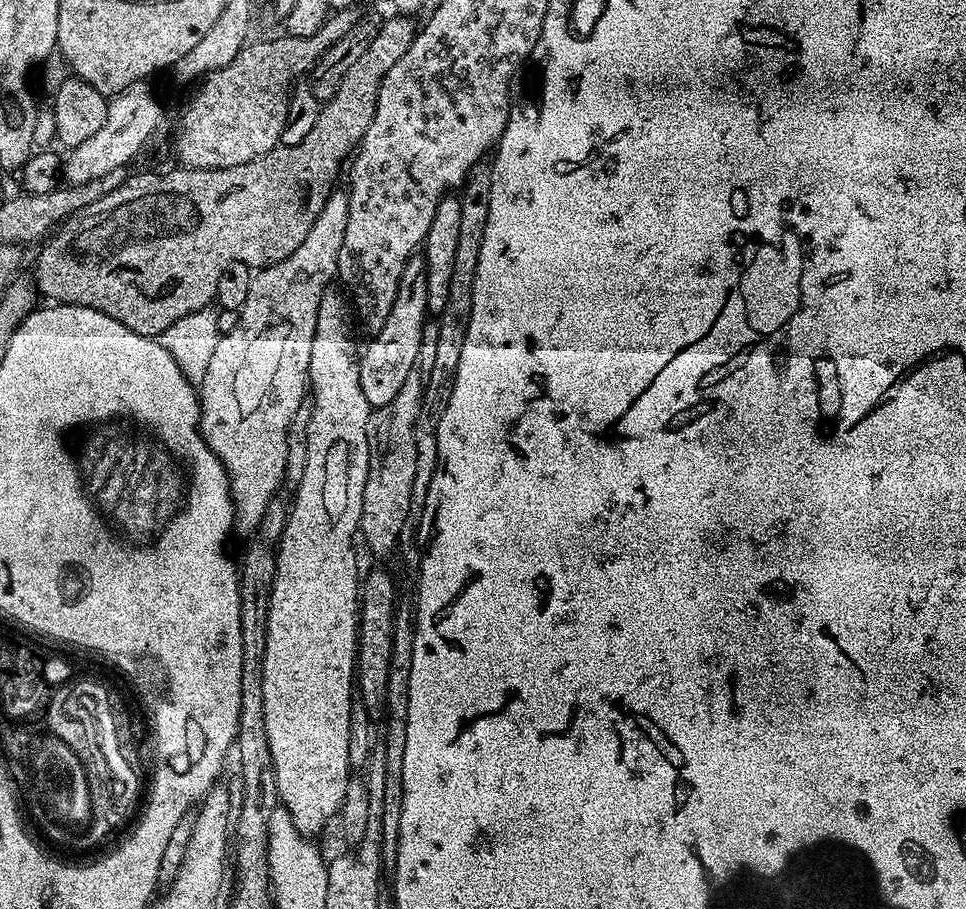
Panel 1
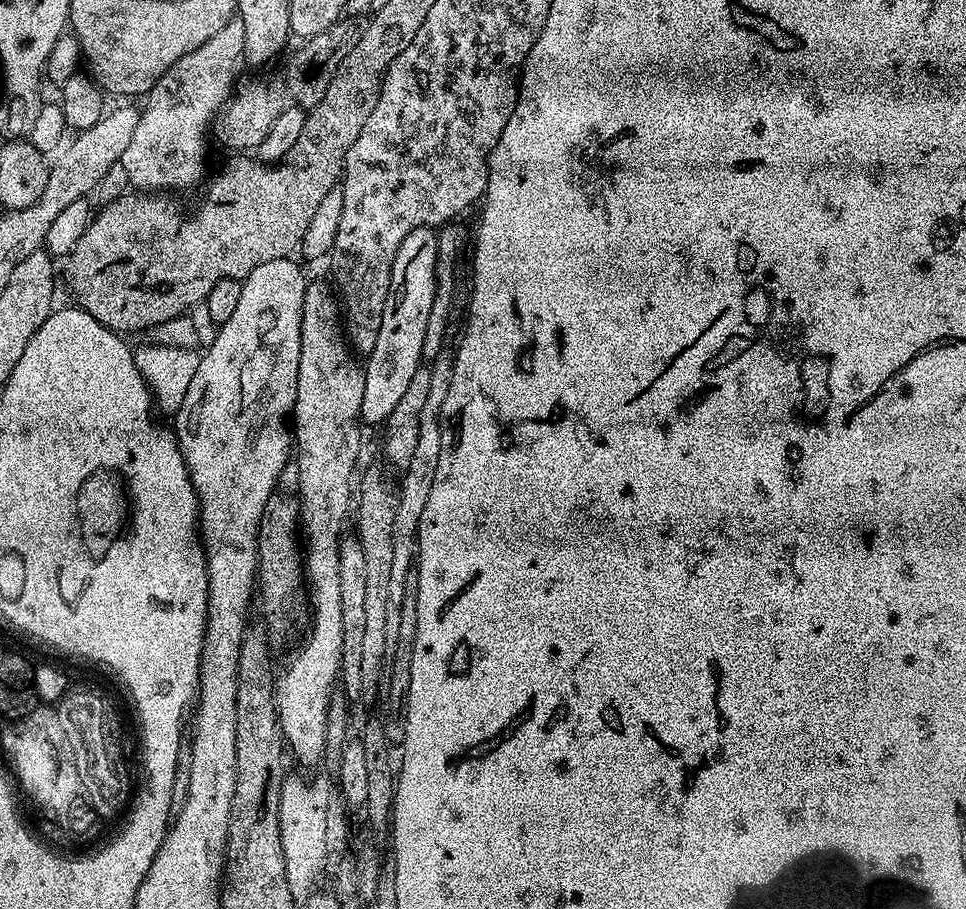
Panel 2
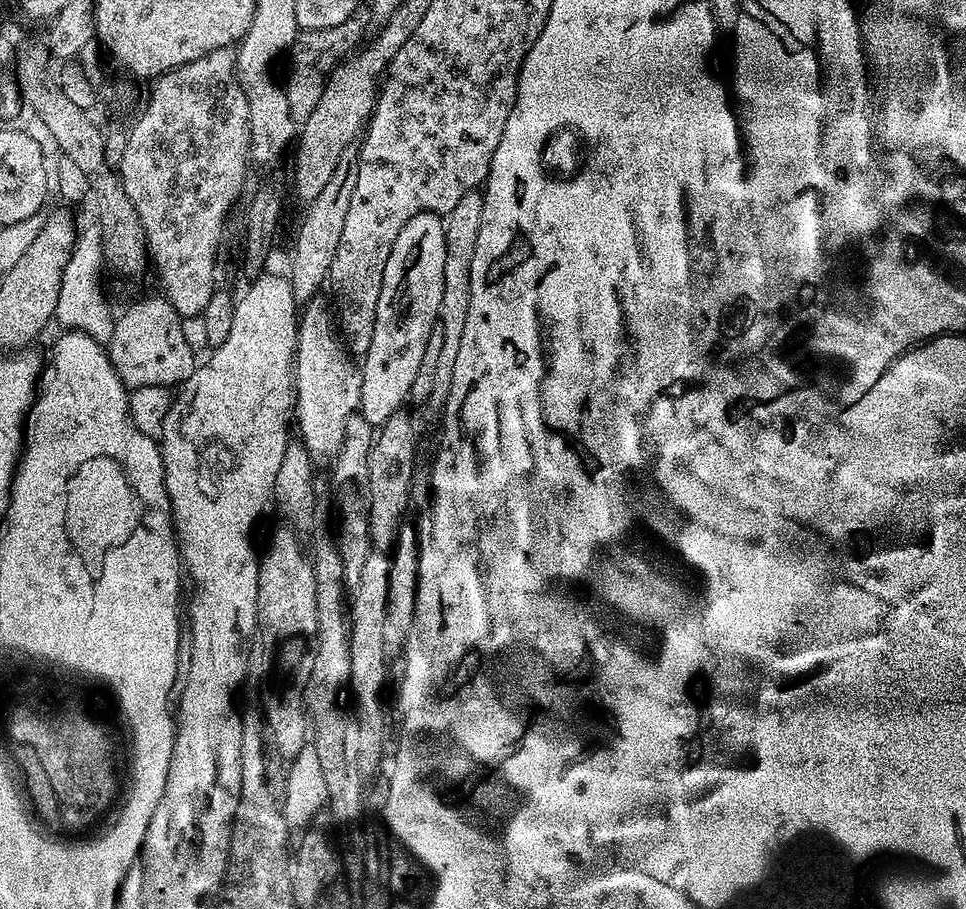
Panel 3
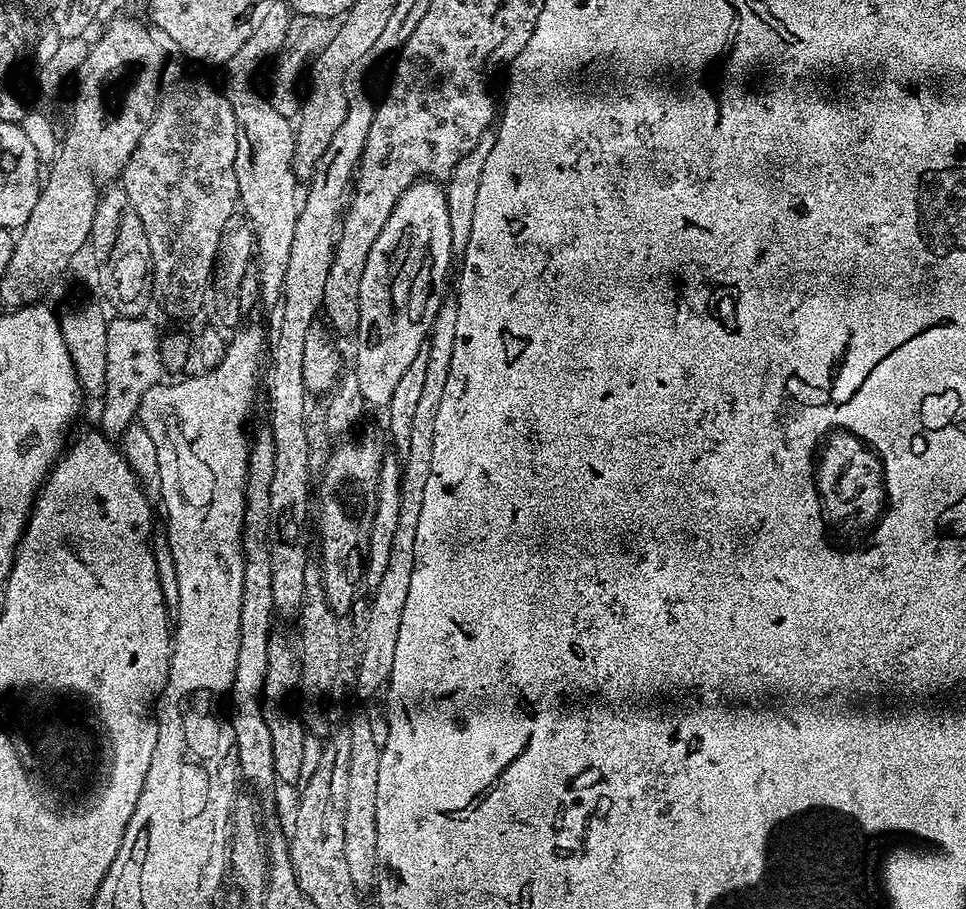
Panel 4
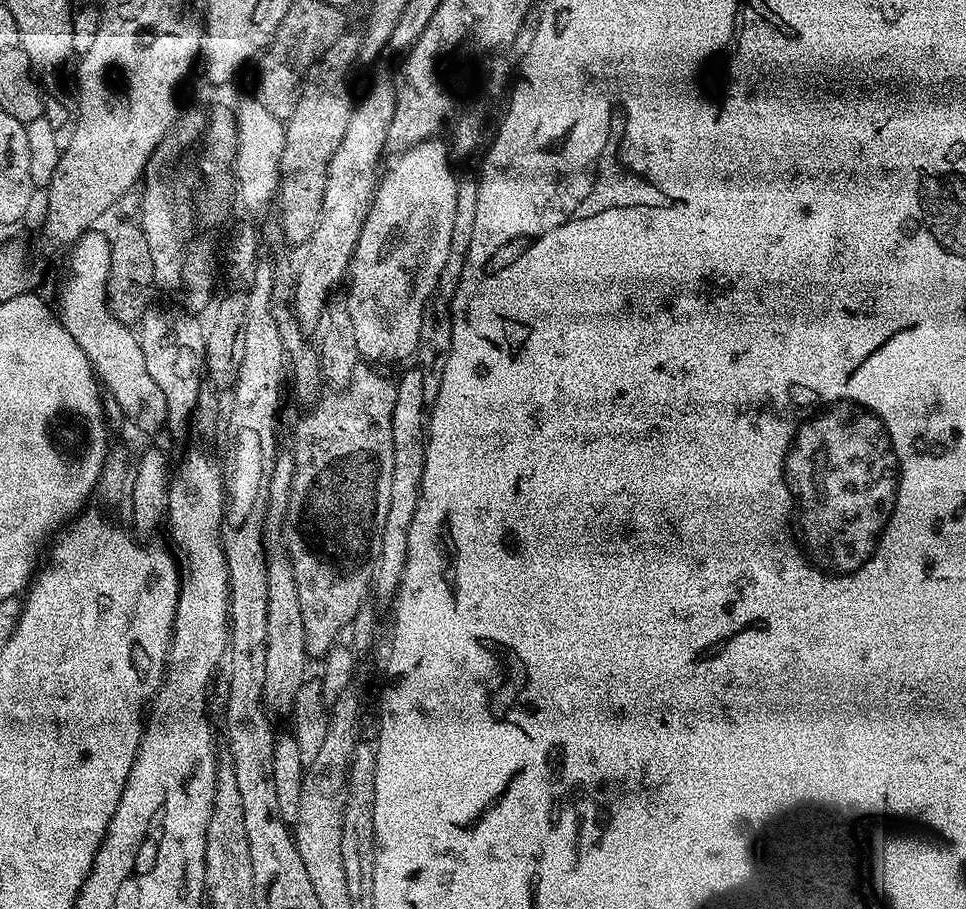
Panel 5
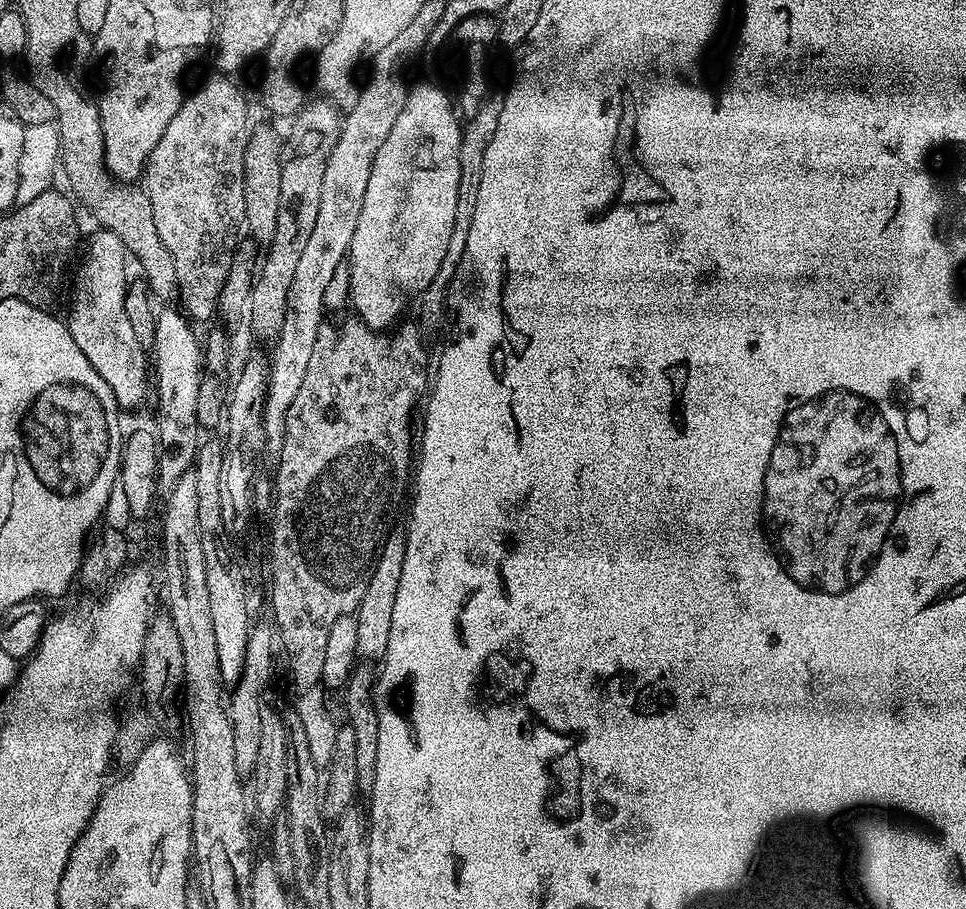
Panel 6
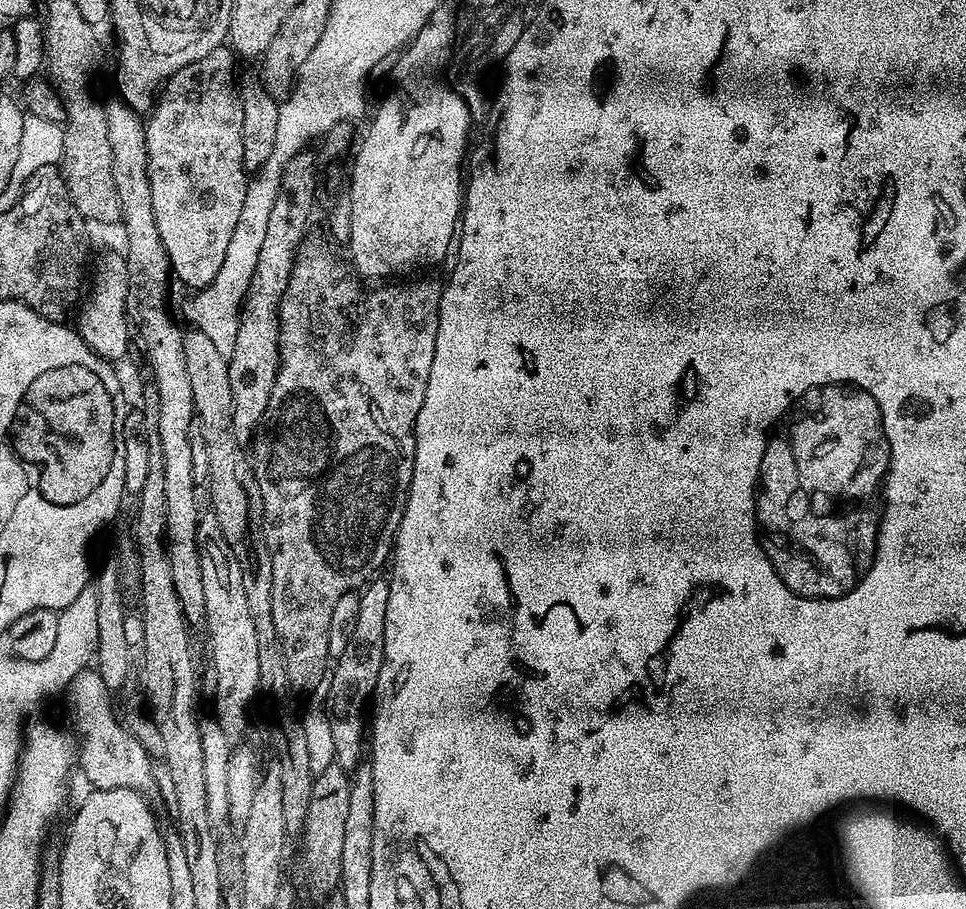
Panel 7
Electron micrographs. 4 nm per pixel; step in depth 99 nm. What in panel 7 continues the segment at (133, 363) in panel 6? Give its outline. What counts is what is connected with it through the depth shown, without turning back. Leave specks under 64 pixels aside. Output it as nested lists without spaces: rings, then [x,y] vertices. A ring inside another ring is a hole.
[[[108,252],[96,264],[96,273],[91,273],[92,289],[87,289],[86,299],[83,301],[80,312],[78,331],[86,346],[90,346],[100,356],[109,362],[123,361],[128,352],[128,332],[130,336],[130,321],[126,294],[128,293],[128,267],[121,253]]]

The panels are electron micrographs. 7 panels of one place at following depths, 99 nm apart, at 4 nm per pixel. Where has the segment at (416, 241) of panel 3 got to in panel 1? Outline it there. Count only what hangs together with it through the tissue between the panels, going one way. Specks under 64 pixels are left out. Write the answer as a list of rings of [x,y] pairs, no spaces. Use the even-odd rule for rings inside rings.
[[[413,254],[402,270],[402,278],[398,286],[398,294],[394,298],[394,306],[390,310],[390,318],[386,318],[386,326],[378,330],[369,340],[368,349],[363,349],[360,356],[360,381],[362,394],[366,394],[366,402],[373,408],[386,406],[398,390],[402,390],[402,382],[413,375],[419,358],[419,344],[422,342],[423,324],[429,315],[426,302],[426,278],[424,277],[423,255]]]

